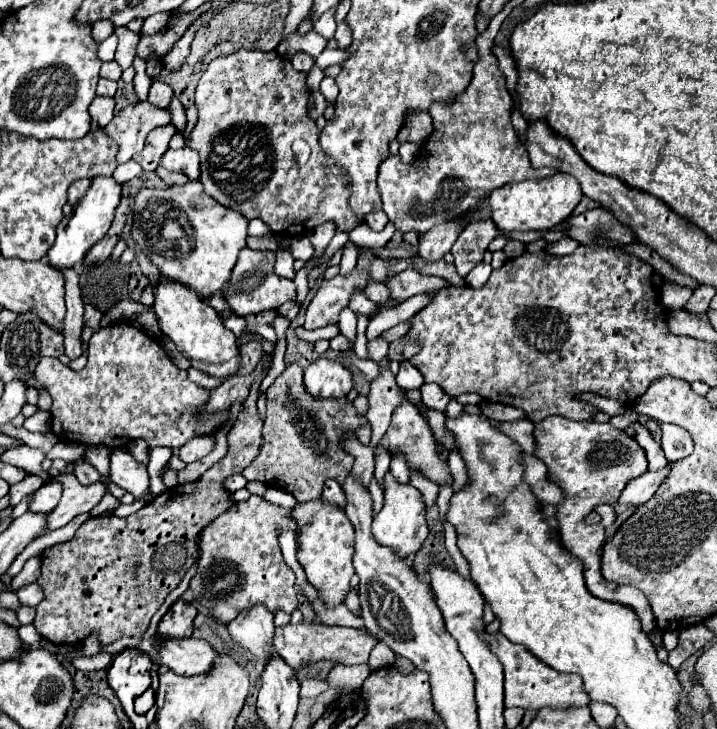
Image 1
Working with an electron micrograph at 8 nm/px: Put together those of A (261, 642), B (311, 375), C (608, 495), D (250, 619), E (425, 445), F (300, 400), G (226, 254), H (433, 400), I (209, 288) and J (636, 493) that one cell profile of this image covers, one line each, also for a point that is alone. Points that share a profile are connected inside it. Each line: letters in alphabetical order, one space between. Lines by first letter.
A D
B
C
E
F
G I
H
J

